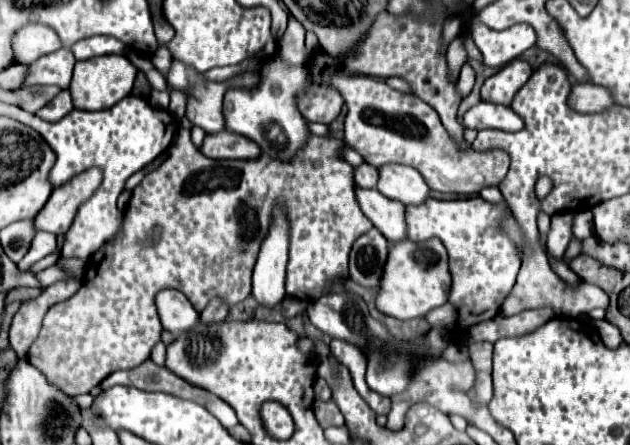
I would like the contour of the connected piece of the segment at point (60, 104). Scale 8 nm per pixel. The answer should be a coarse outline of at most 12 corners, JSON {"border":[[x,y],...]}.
{"border":[[61,90],[47,106],[35,112],[57,122],[73,110],[69,90]]}

